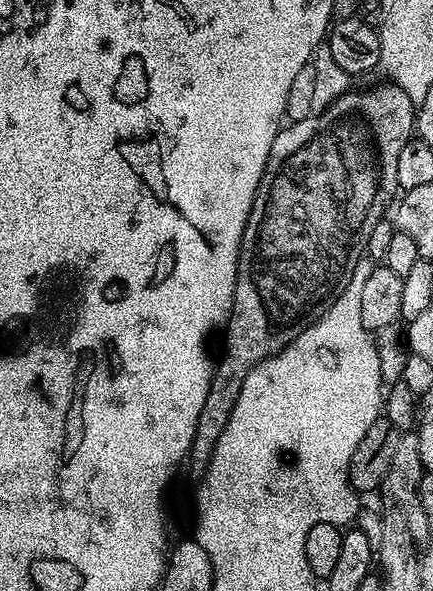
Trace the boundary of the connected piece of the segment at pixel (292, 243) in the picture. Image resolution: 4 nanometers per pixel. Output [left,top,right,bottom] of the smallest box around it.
[188,81,415,473]

